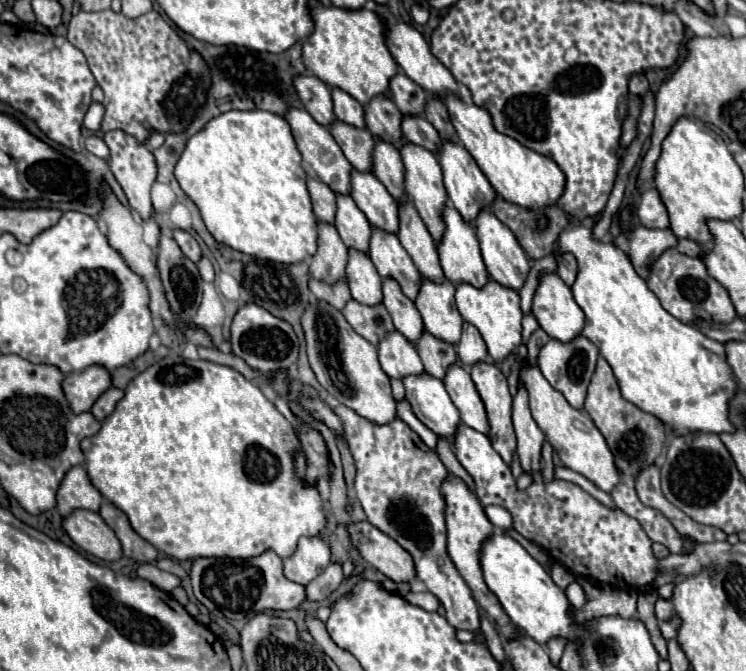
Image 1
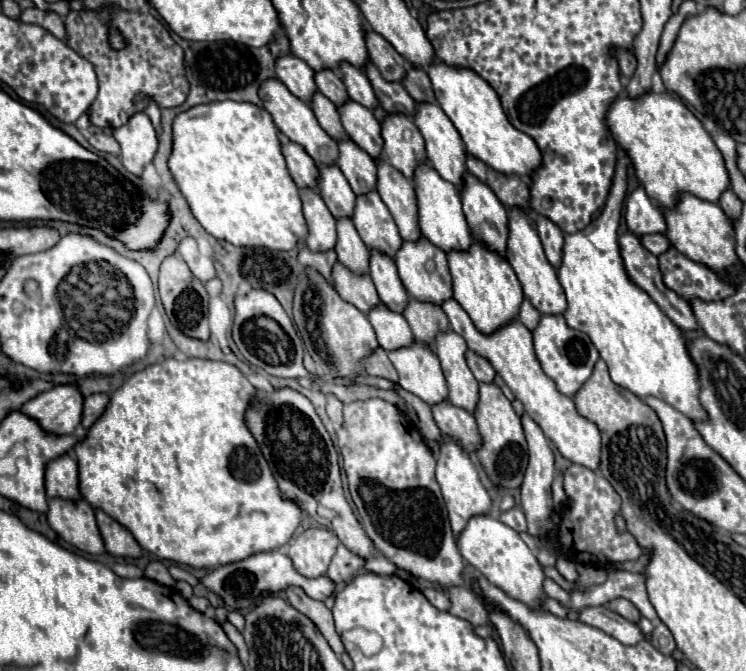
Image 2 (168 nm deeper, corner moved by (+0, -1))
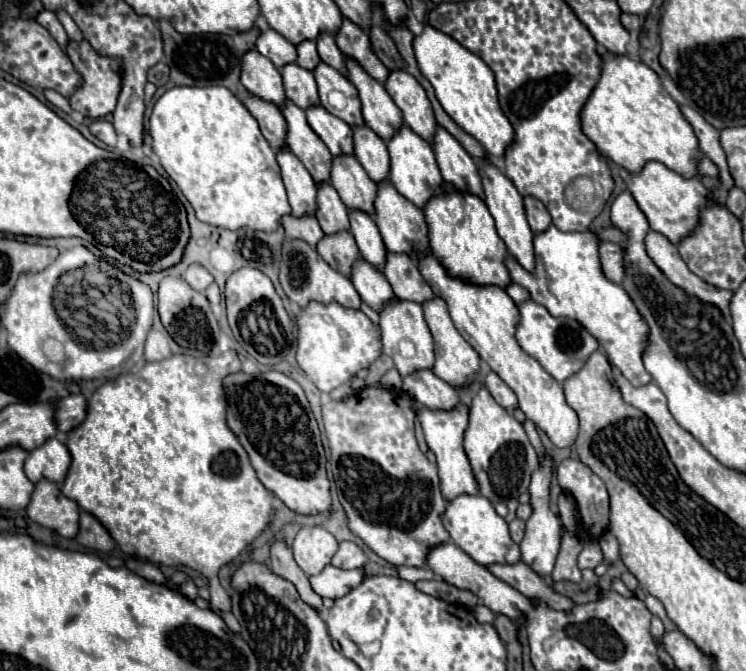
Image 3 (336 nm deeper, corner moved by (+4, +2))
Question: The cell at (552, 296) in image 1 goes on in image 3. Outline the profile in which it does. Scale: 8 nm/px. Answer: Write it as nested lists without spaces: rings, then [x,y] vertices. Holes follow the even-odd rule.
[[[480,161],[478,163],[478,169],[480,169],[480,175],[482,175],[482,181],[484,181],[484,193],[486,193],[486,205],[496,221],[496,231],[500,235],[500,239],[506,243],[508,247],[508,253],[518,261],[518,265],[522,269],[526,269],[528,273],[534,271],[534,233],[528,225],[528,219],[526,219],[526,209],[524,209],[524,199],[520,197],[520,193],[516,191],[516,187],[512,185],[512,181],[508,177],[504,177],[500,173],[500,169],[492,163],[486,163],[486,161]]]

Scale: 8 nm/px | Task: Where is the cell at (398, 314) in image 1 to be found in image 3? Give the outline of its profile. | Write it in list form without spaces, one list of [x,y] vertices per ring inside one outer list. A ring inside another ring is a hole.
[[[350,211],[350,231],[356,239],[356,245],[360,249],[360,255],[364,261],[368,261],[376,271],[384,271],[386,265],[386,249],[384,241],[380,237],[380,231],[376,229],[376,223],[360,211]]]

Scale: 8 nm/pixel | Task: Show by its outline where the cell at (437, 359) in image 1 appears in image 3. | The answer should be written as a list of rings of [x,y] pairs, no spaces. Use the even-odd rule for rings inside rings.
[[[386,253],[384,277],[392,285],[394,295],[402,301],[426,303],[434,299],[430,285],[424,281],[424,277],[418,271],[418,265],[410,257]]]

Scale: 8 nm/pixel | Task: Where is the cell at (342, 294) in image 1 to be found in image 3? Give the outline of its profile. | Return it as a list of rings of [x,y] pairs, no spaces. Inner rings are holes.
[[[288,215],[288,217],[284,217],[282,227],[286,229],[288,239],[302,239],[312,247],[316,247],[324,237],[324,231],[320,229],[320,223],[314,217],[300,217],[298,219],[298,217]]]

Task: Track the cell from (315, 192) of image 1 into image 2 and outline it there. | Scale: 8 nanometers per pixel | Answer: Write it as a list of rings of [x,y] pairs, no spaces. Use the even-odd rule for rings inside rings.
[[[282,138],[282,154],[286,158],[286,166],[290,176],[294,178],[294,182],[298,184],[298,188],[314,188],[318,184],[318,170],[316,170],[316,162],[304,152],[304,148],[300,148],[300,144]]]

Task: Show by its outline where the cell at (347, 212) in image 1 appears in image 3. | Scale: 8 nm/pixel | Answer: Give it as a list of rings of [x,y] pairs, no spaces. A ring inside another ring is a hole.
[[[288,101],[282,107],[282,113],[288,123],[286,139],[288,139],[290,151],[302,161],[302,165],[308,169],[308,173],[318,185],[328,183],[330,171],[332,171],[332,153],[320,141],[320,137],[316,137],[316,133],[308,129],[306,113],[300,107],[292,105],[292,101]]]

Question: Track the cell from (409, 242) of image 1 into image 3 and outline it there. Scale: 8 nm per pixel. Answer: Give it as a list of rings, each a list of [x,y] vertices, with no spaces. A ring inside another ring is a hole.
[[[352,127],[354,131],[354,153],[368,177],[376,183],[384,183],[390,173],[390,161],[388,161],[388,149],[384,149],[384,141],[372,133],[372,129],[364,127]]]

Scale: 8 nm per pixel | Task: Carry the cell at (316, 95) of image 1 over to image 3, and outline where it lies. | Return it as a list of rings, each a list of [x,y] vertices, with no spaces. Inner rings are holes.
[[[268,29],[258,37],[256,51],[268,57],[276,69],[296,63],[296,47],[290,41],[286,41],[280,33],[276,33],[274,29]]]

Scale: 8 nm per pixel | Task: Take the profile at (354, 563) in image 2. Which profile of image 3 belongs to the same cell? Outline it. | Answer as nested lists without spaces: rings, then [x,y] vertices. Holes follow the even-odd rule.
[[[342,541],[336,555],[332,557],[332,565],[340,569],[360,569],[366,561],[368,557],[364,555],[364,551],[352,541]]]

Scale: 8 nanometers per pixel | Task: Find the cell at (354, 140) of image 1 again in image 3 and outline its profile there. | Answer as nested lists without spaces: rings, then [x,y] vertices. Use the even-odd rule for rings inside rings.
[[[286,65],[280,73],[284,79],[286,95],[294,105],[298,105],[300,109],[320,105],[318,85],[316,85],[316,79],[310,71],[300,69],[300,65]]]

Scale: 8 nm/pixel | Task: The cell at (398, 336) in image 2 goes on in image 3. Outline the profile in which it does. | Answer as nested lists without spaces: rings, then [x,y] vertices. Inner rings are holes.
[[[360,259],[354,265],[352,283],[354,283],[360,299],[376,313],[380,313],[390,301],[394,301],[394,293],[392,293],[392,287],[388,285],[386,277],[382,273],[378,273],[376,269],[372,269],[372,265],[368,265],[364,259]]]

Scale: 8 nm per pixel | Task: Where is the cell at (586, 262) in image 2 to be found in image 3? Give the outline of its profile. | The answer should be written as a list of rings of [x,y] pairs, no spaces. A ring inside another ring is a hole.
[[[554,225],[534,235],[534,253],[536,253],[536,271],[528,273],[508,257],[506,265],[512,273],[512,279],[530,291],[532,301],[544,305],[554,317],[576,319],[606,351],[608,361],[636,387],[652,383],[652,375],[642,363],[642,353],[650,345],[650,327],[636,309],[632,297],[618,283],[612,283],[600,263],[600,239],[596,231],[570,231],[564,233]]]

